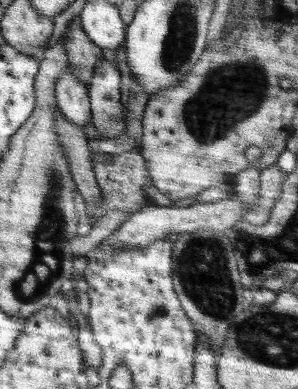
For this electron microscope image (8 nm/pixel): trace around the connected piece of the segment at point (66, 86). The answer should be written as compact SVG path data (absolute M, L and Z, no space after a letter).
M72 68L57 79L54 95L58 109L69 122L83 128L92 118L88 88Z

